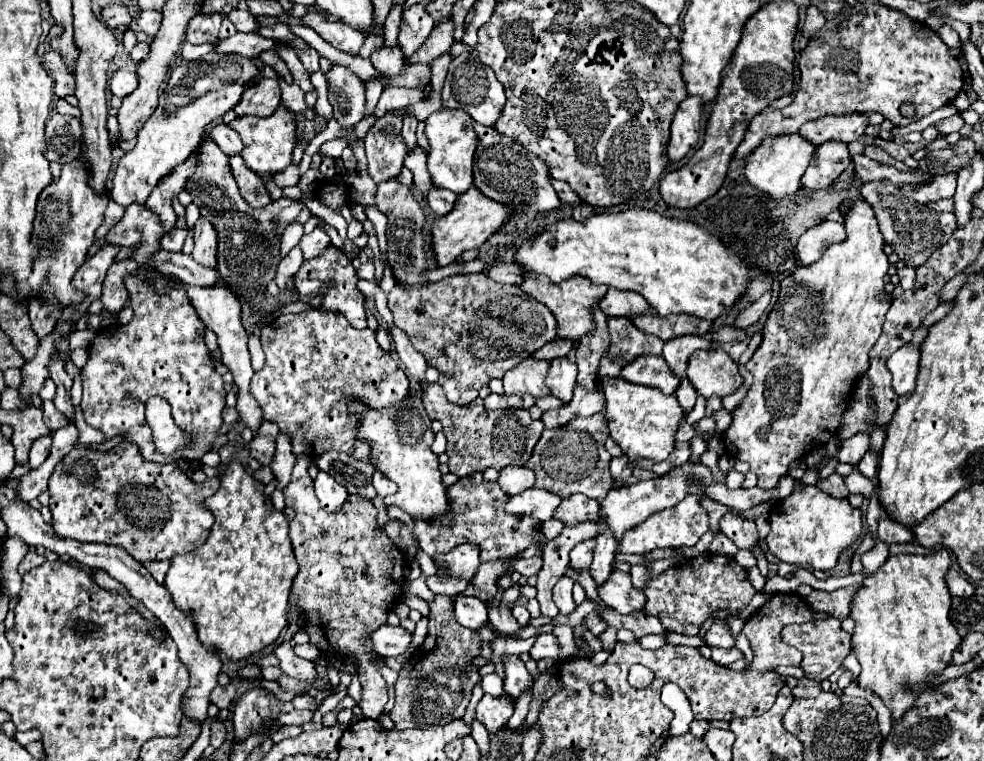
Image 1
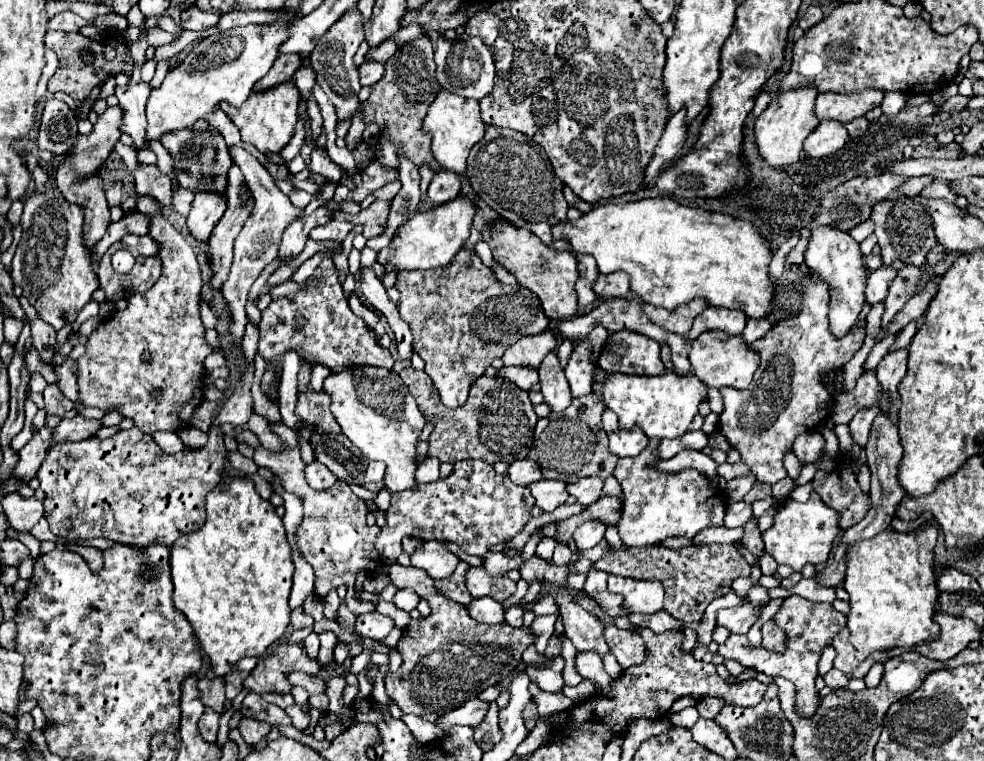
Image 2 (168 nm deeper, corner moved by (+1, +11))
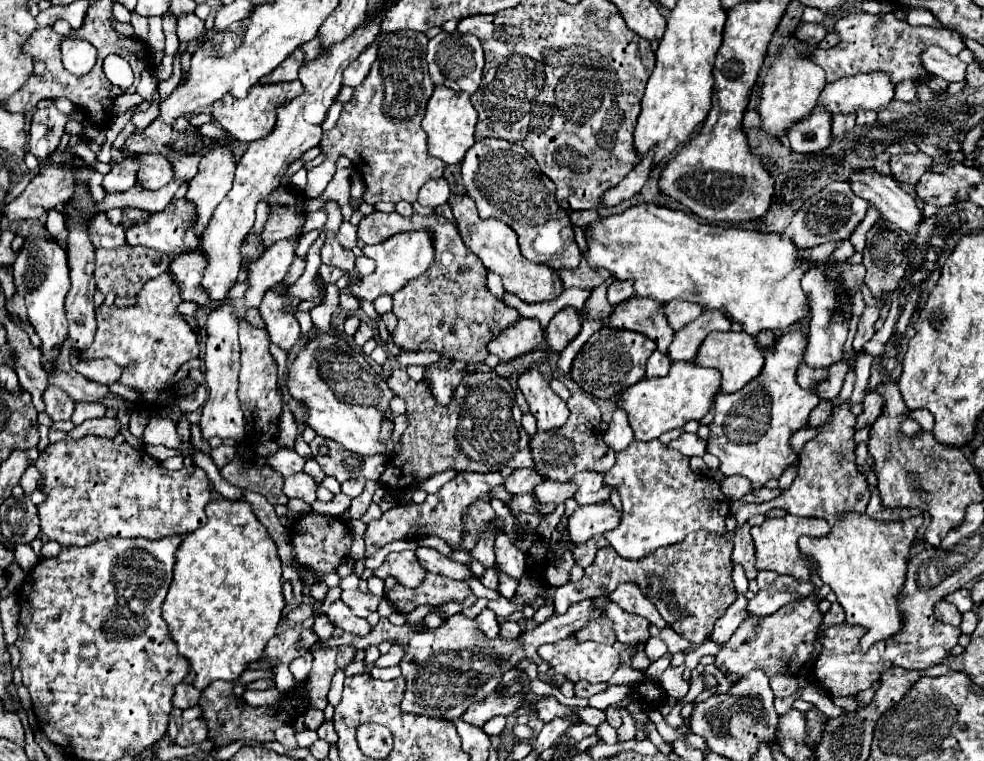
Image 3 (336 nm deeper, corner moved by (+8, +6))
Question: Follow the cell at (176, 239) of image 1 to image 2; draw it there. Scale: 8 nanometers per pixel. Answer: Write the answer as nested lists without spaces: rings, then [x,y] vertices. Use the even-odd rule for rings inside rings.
[[[179,187],[172,196],[172,205],[174,209],[180,209],[184,216],[187,216],[194,200],[194,193],[188,189]]]

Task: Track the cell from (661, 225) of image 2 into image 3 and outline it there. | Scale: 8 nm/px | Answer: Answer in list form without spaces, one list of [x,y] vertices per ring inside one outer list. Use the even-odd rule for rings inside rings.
[[[642,203],[642,205],[634,205],[634,207],[626,209],[620,215],[602,217],[602,219],[590,223],[586,227],[586,245],[588,245],[588,249],[584,253],[584,259],[590,263],[590,267],[592,269],[600,269],[600,267],[608,269],[620,281],[632,279],[634,281],[634,297],[650,297],[658,303],[668,303],[672,299],[684,299],[684,301],[698,303],[704,309],[718,309],[718,311],[724,311],[732,321],[738,321],[748,335],[754,335],[754,333],[764,331],[764,329],[786,329],[788,325],[800,321],[808,313],[808,299],[800,287],[800,279],[806,273],[806,269],[812,267],[812,263],[796,263],[798,249],[790,239],[786,239],[782,235],[768,235],[768,233],[760,233],[760,231],[746,231],[746,229],[722,227],[722,225],[706,225],[706,223],[698,223],[696,219],[688,217],[684,211],[672,211],[672,209],[654,205],[654,203]]]

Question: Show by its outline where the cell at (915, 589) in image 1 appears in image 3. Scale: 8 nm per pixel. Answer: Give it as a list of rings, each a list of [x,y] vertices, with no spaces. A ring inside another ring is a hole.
[[[846,513],[844,519],[838,519],[832,531],[826,537],[820,539],[810,539],[810,537],[800,537],[798,545],[804,555],[814,559],[818,565],[818,575],[826,585],[832,587],[832,591],[838,597],[838,603],[846,611],[846,623],[848,625],[860,625],[864,627],[864,635],[860,637],[860,649],[868,651],[874,643],[882,639],[890,639],[892,635],[900,633],[904,627],[904,617],[898,607],[898,595],[900,589],[904,589],[906,581],[906,567],[908,567],[908,557],[910,549],[914,547],[916,533],[922,525],[922,517],[912,517],[906,521],[874,521],[868,515],[858,515],[858,513]]]

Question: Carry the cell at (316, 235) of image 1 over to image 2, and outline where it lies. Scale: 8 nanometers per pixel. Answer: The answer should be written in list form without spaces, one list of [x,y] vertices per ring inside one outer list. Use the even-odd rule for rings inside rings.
[[[331,220],[331,222],[327,222],[327,226],[317,226],[315,230],[311,230],[311,240],[337,240],[337,242],[343,242],[351,230],[353,230],[353,224]]]

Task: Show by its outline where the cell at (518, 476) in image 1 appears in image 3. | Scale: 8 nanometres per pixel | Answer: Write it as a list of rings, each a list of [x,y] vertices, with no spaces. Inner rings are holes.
[[[516,469],[504,483],[506,491],[512,495],[532,493],[532,489],[542,481],[542,477],[534,469]]]

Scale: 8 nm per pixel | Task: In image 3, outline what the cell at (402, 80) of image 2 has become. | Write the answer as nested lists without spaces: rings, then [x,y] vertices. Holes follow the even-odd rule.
[[[396,31],[380,37],[378,57],[372,63],[368,77],[354,89],[338,123],[330,131],[324,131],[320,147],[322,153],[326,153],[326,161],[308,171],[308,185],[304,189],[306,197],[318,197],[324,193],[340,155],[346,155],[366,181],[368,189],[364,201],[370,205],[378,201],[398,203],[402,199],[414,203],[426,181],[442,177],[444,163],[428,155],[426,135],[420,127],[426,103],[434,91],[428,63],[424,59],[426,43],[426,35],[416,31]]]

